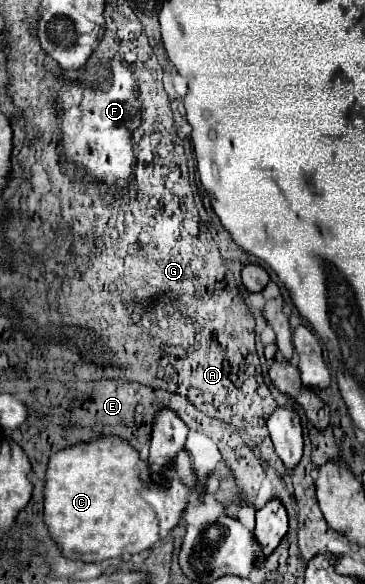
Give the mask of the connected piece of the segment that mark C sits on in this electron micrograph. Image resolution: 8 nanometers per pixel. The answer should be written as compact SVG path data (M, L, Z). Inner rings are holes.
M106 435L106 437L96 439L96 441L72 445L72 447L66 447L66 449L54 453L54 455L50 457L48 471L46 471L46 485L44 485L44 505L46 505L46 509L44 509L44 519L46 519L46 525L48 525L48 529L50 529L52 537L54 537L54 541L60 545L62 553L64 553L66 557L70 557L70 559L80 559L80 561L86 561L86 563L100 563L100 561L104 561L104 559L120 557L122 553L140 553L140 551L144 551L144 549L150 549L150 547L152 547L154 543L158 543L160 539L169 536L168 525L172 525L172 523L170 523L168 517L170 517L170 515L174 517L174 511L168 511L168 509L166 509L166 505L164 505L164 501L162 501L162 495L156 493L156 487L168 491L168 489L170 489L170 481L168 481L168 488L150 483L152 483L152 481L150 481L150 465L140 459L138 451L136 451L128 441L124 441L124 439L116 437L116 435Z

